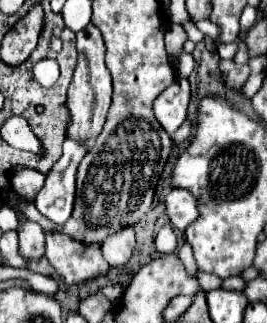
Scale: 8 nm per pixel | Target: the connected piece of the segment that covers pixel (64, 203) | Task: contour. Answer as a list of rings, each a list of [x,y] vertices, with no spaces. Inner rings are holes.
[[[65,140],[63,156],[47,173],[43,188],[39,190],[37,200],[33,202],[37,210],[55,224],[65,224],[71,216],[75,200],[75,172],[85,154],[87,148],[83,144]]]

